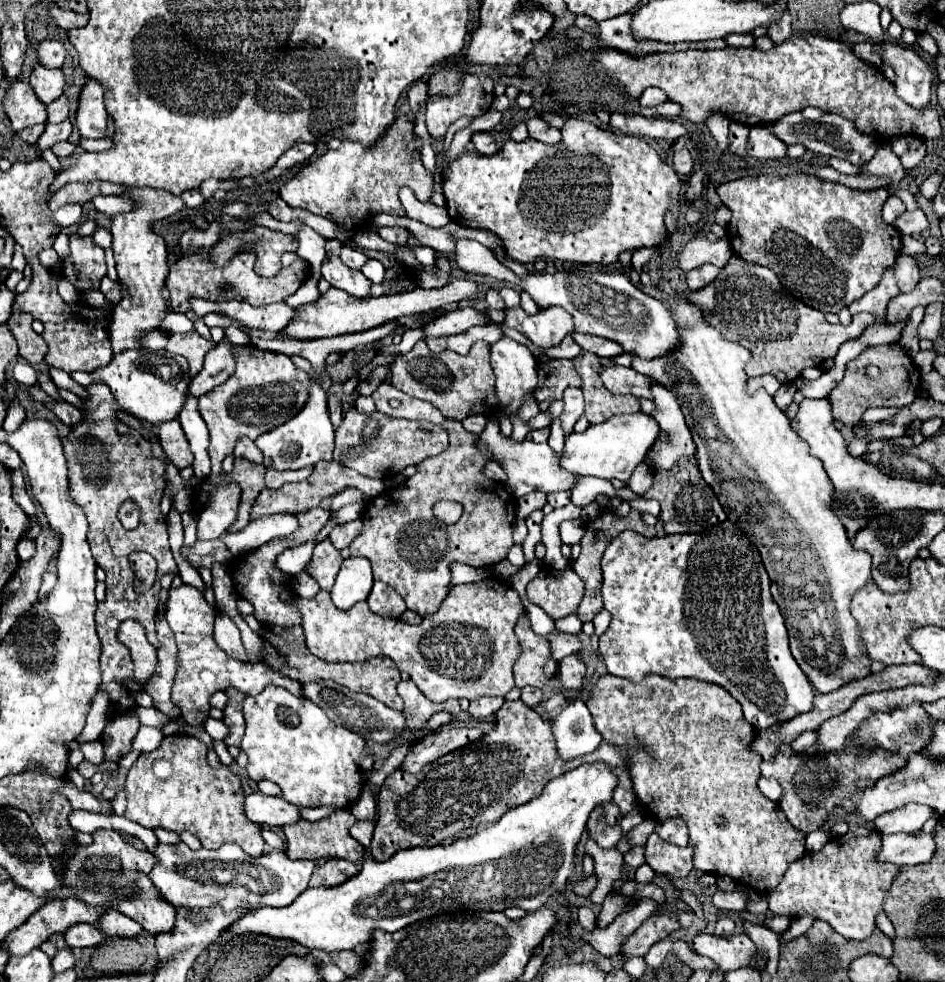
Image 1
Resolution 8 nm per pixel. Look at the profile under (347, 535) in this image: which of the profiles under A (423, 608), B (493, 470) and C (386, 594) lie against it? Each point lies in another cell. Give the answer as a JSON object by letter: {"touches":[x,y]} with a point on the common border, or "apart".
{"A":{"touches":[357,534]},"B":"apart","C":"apart"}

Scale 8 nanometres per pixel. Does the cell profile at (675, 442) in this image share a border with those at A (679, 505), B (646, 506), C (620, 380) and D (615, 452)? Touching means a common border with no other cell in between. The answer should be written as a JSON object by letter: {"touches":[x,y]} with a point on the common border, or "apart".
{"A":{"touches":[675,462]},"B":"apart","C":{"touches":[651,390]},"D":{"touches":[658,435]}}

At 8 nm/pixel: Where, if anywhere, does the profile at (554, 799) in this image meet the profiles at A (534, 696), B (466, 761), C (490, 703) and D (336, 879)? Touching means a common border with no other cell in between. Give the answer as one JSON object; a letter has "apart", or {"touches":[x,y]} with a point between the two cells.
{"A":"apart","B":{"touches":[562,775]},"C":"apart","D":{"touches":[339,884]}}

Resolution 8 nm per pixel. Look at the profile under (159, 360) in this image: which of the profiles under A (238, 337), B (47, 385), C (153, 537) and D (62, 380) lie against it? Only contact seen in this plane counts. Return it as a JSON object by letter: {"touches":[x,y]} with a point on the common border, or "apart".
{"A":"apart","B":"apart","C":{"touches":[110,392]},"D":{"touches":[77,382]}}

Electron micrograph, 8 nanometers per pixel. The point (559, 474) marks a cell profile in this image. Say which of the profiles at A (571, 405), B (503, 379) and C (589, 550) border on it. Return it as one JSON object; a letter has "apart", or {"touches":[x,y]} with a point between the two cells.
{"A":"apart","B":{"touches":[517,441]},"C":"apart"}

